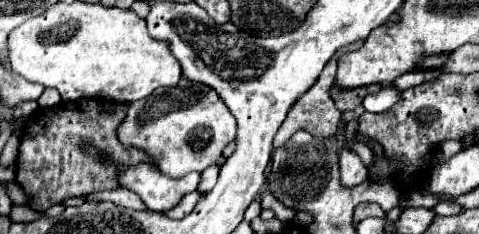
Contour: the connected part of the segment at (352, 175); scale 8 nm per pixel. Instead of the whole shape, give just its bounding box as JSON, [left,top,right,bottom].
[339,147,369,187]

